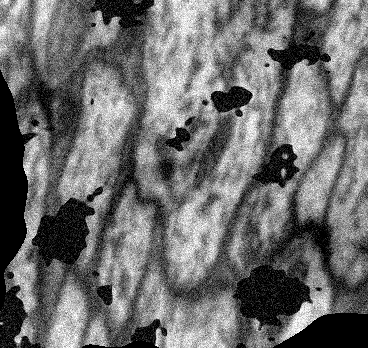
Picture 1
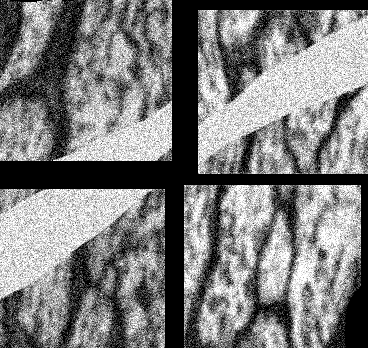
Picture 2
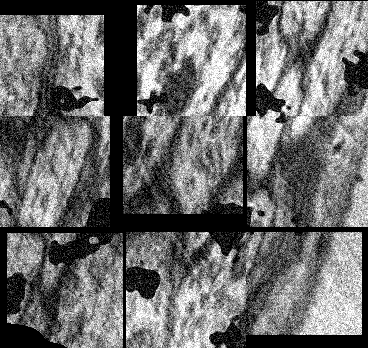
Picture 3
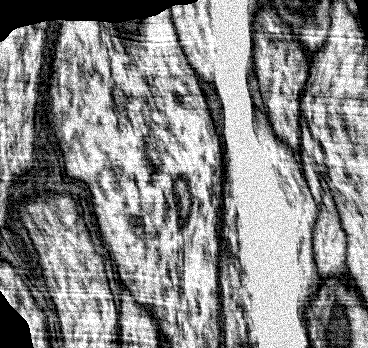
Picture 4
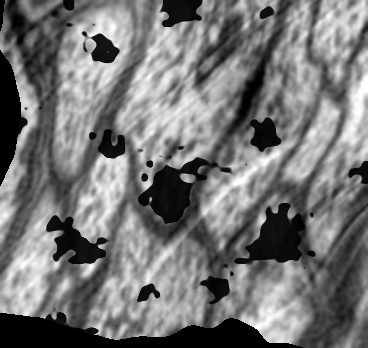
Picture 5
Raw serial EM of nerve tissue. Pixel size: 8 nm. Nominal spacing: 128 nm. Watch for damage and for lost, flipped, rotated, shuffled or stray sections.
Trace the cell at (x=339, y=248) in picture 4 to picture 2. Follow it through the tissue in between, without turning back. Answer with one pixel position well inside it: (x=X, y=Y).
(x=275, y=267)

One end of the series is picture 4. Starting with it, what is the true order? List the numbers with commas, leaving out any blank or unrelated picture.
4, 1, 2, 5, 3

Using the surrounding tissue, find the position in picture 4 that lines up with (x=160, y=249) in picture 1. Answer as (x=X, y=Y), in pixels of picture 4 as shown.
(x=163, y=347)

